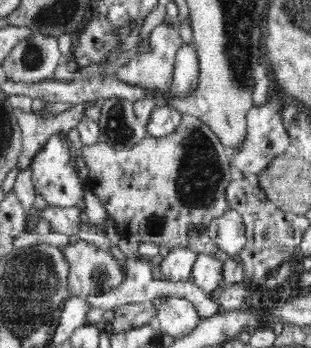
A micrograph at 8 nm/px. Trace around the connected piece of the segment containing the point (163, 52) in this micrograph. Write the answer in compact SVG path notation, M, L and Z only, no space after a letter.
M161 24L153 28L149 41L150 49L148 51L130 58L125 66L113 68L113 73L110 73L109 76L114 74L115 78L119 78L120 81L137 85L143 89L167 90L174 75L176 52L182 44L181 35L179 35L179 31L174 26Z

